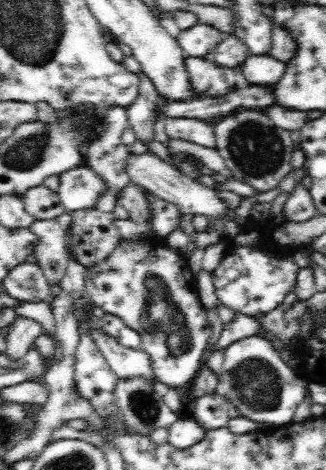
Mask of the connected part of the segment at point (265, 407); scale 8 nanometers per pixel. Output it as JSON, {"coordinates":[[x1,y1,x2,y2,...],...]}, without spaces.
{"coordinates":[[257,335,230,344,223,351,222,367,216,392,226,396,231,405,238,408,241,416,257,423,267,423,270,426,291,423,297,406,307,396,309,383,298,376,294,367,288,366,281,359,269,340]]}

